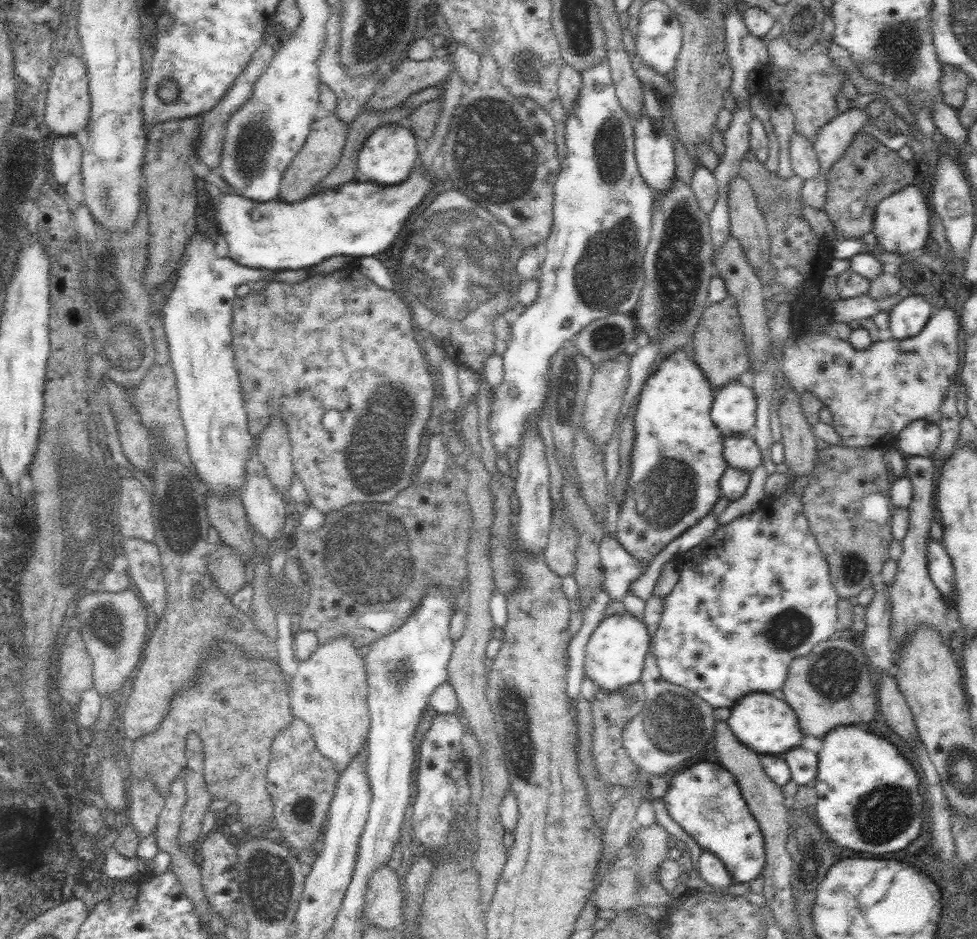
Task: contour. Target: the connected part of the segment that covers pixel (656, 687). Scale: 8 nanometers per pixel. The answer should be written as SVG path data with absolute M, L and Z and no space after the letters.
M651 595L645 600L645 615L648 634L652 636L649 647L644 656L644 668L642 669L641 682L644 687L646 699L642 704L642 711L633 724L626 726L622 734L622 745L630 759L639 769L647 772L656 779L656 774L664 774L678 766L680 762L692 758L692 754L698 754L708 738L714 736L716 719L714 709L697 694L684 687L672 684L662 678L660 669L654 656L653 636L659 627L662 613L664 612L665 598Z

